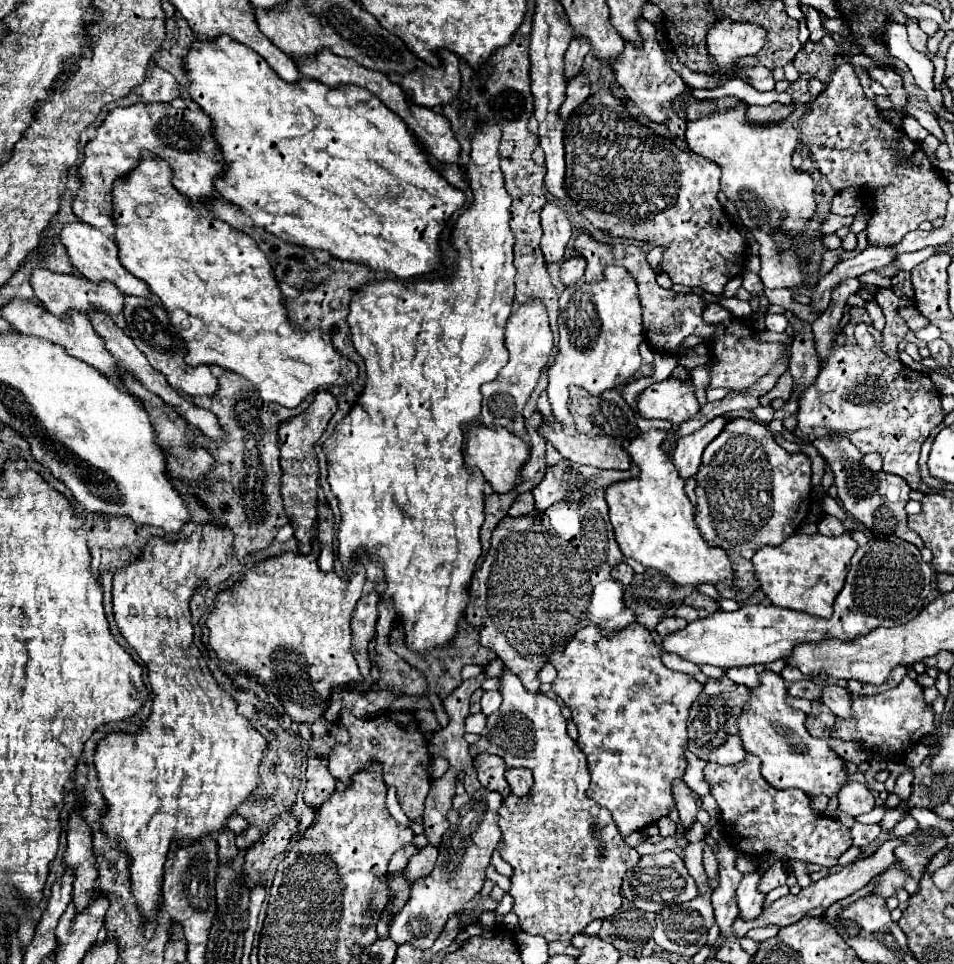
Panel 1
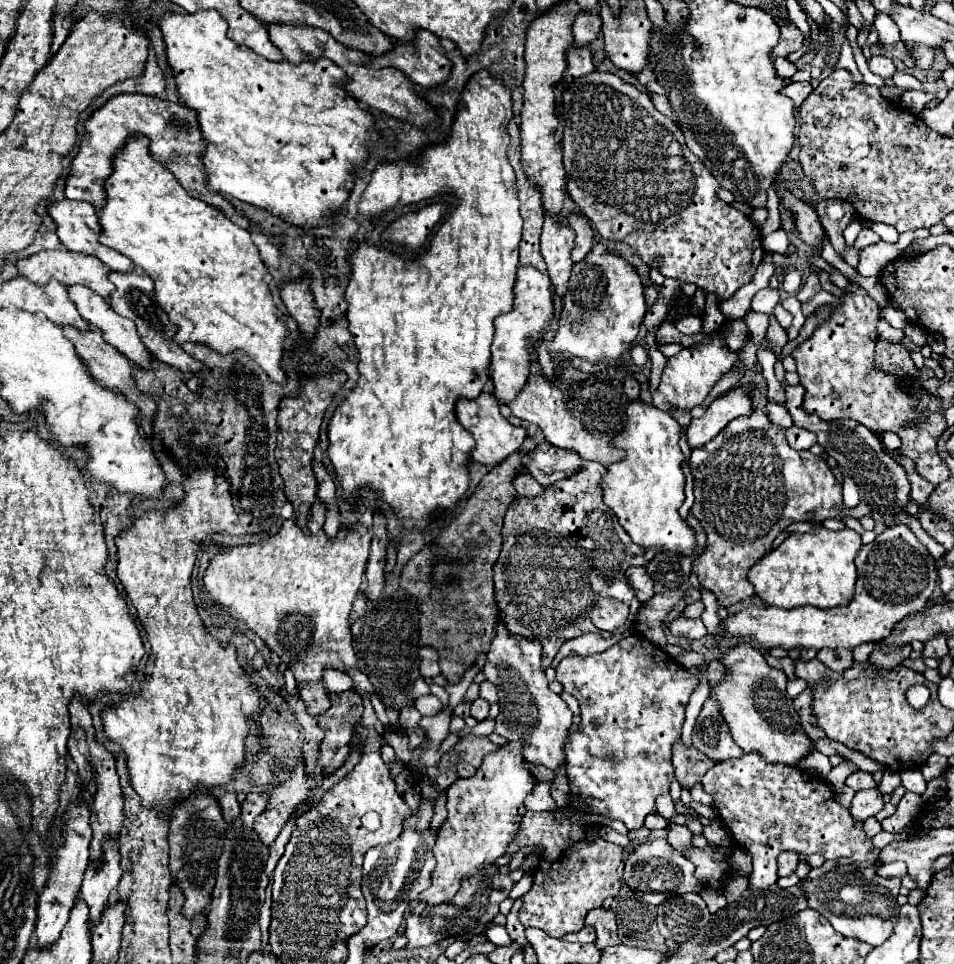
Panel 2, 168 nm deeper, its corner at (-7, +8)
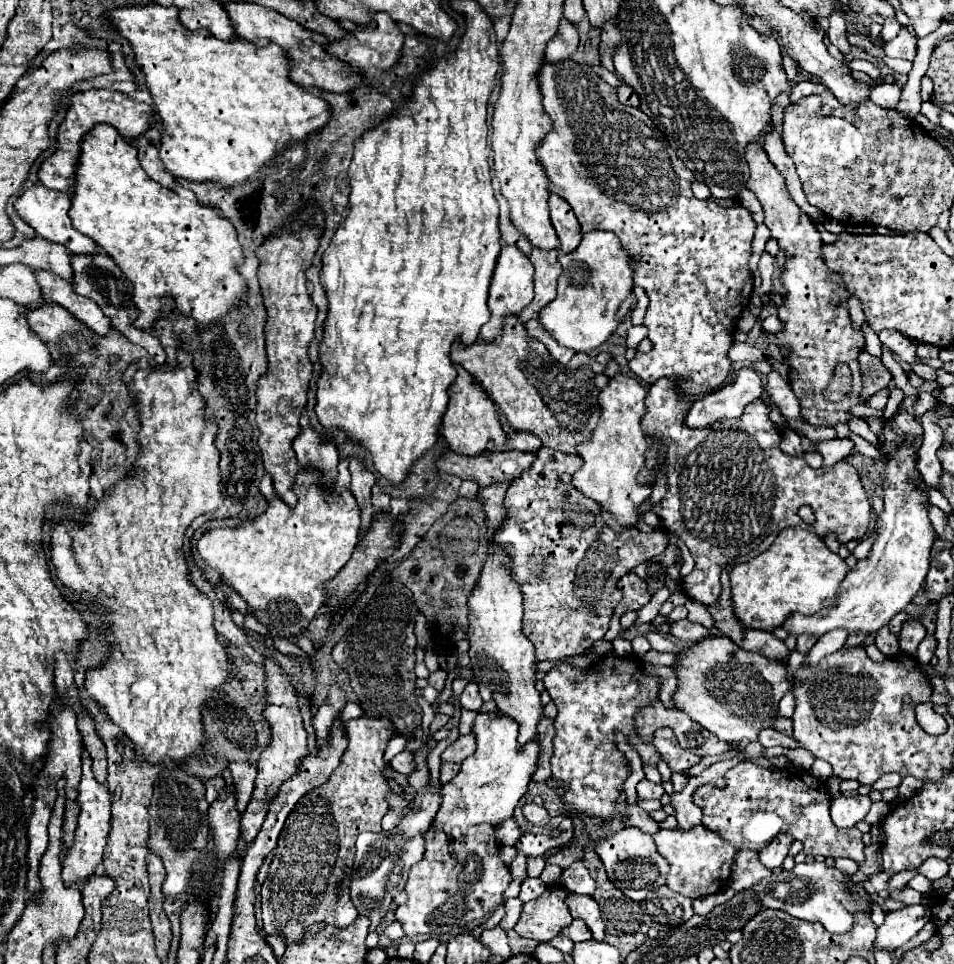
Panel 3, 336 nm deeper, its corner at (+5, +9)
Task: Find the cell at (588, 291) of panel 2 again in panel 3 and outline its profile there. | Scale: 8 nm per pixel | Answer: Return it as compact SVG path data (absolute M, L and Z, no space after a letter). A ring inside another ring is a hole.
M588 232L584 234L582 242L574 252L560 254L558 260L562 264L562 274L558 278L558 296L548 306L542 308L542 312L538 314L538 322L564 348L572 348L576 352L594 350L614 334L618 324L632 308L634 284L632 284L632 266L628 252L620 248L620 240L612 232Z

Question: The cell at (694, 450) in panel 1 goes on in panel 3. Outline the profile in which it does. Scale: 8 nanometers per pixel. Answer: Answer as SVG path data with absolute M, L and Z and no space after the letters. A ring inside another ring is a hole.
M742 368L734 372L732 380L722 386L718 392L706 394L704 398L696 400L690 412L684 418L688 428L708 428L716 420L724 418L738 418L742 416L744 408L760 398L762 394L762 380L760 374L752 368Z

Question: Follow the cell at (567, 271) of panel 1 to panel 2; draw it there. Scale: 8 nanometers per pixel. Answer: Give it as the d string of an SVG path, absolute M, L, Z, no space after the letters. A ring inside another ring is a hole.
M570 213L566 217L566 223L576 233L576 247L572 251L572 261L578 263L578 261L582 261L590 253L590 249L594 245L594 231L592 231L590 223L582 215L578 215L578 213Z

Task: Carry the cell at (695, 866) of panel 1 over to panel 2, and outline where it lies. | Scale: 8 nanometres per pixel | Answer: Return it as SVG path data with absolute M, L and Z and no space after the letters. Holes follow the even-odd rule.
M670 823L666 827L666 841L676 849L676 851L686 851L686 847L690 847L690 839L692 839L692 833L688 831L686 825L674 825Z

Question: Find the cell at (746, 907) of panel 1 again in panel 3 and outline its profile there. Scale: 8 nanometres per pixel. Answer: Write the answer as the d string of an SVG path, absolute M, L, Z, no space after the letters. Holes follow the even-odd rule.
M742 760L734 768L726 772L726 786L716 788L712 784L704 784L694 792L694 804L702 808L702 824L714 832L722 840L740 850L764 850L778 834L792 834L794 840L804 844L804 852L810 856L832 856L832 858L852 858L854 862L864 862L864 842L860 830L844 830L838 828L830 818L830 794L824 788L824 782L814 778L804 768L764 768L754 764L752 760Z

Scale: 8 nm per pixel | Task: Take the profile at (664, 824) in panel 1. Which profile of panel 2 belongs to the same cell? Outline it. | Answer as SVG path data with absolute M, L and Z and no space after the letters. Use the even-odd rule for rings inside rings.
M664 793L662 797L658 797L658 801L656 801L656 811L658 811L662 817L666 817L666 819L670 819L672 815L676 815L674 801L672 801L670 793Z

